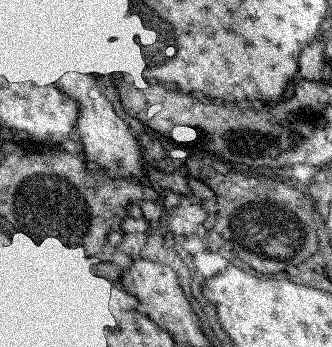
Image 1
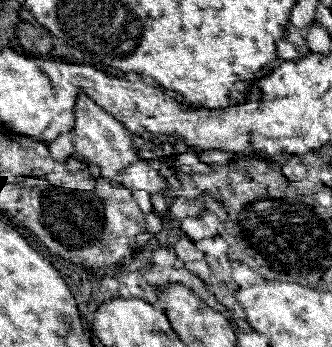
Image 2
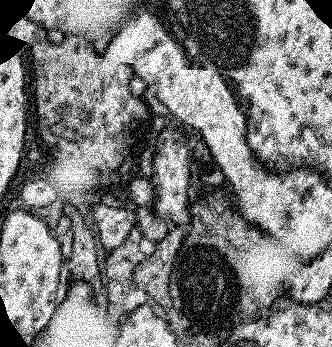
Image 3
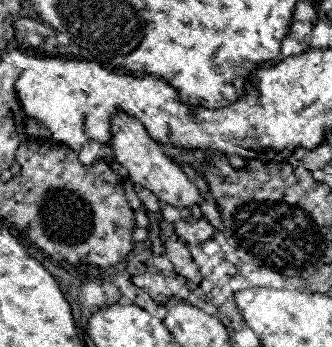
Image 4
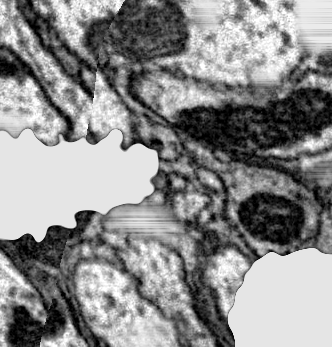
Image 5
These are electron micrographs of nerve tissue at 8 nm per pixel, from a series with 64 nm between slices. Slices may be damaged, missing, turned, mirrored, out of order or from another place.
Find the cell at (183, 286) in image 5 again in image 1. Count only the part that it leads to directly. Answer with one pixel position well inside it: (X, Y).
(161, 297)

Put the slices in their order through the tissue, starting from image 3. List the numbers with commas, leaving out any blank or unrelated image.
3, 4, 2, 1, 5

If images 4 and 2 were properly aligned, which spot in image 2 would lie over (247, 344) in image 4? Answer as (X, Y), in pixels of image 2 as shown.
(254, 342)

